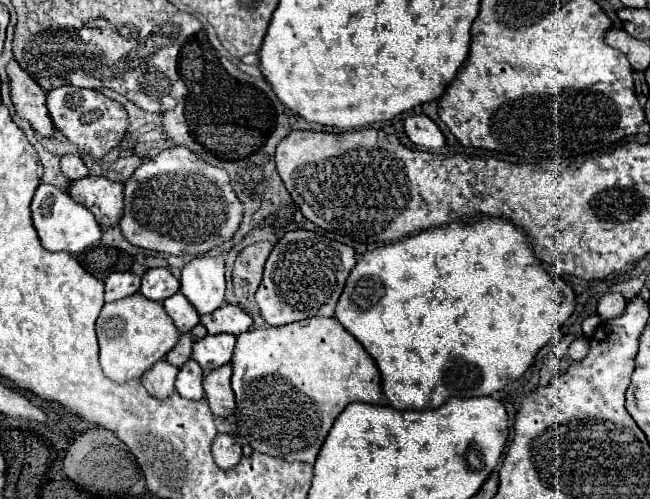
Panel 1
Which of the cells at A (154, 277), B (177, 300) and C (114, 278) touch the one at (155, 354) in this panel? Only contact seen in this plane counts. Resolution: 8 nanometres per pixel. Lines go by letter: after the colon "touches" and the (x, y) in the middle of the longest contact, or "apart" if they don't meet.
A: touches (148, 298)
B: touches (170, 318)
C: touches (122, 298)

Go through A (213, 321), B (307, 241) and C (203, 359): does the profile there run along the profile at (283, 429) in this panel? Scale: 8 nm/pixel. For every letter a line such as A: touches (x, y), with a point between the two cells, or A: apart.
A: touches (243, 331)
B: touches (299, 321)
C: touches (233, 349)

